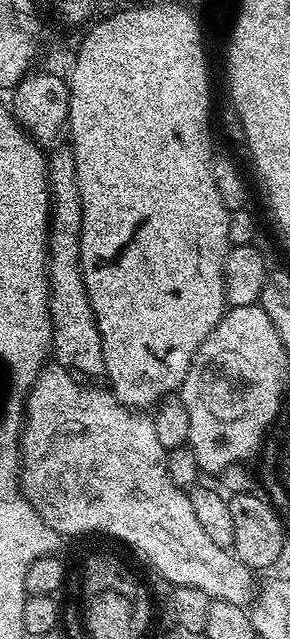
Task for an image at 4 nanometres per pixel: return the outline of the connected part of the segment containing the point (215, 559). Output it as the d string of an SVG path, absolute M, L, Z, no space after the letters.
M55 363L43 368L34 380L33 388L29 390L28 400L25 402L24 432L21 434L21 460L20 460L20 484L27 499L36 507L36 511L60 535L66 533L70 537L78 537L81 533L107 533L110 537L115 537L118 541L123 541L126 545L131 545L160 576L166 581L171 581L171 586L199 588L207 593L215 601L227 601L237 605L249 606L256 597L256 584L254 585L255 574L245 563L234 556L233 552L224 547L216 547L212 543L211 537L203 531L200 523L196 520L196 511L192 511L192 503L187 490L181 489L168 475L166 459L168 451L156 439L156 427L149 416L135 411L129 405L122 404L109 388L93 389L93 384L83 383L71 370Z

